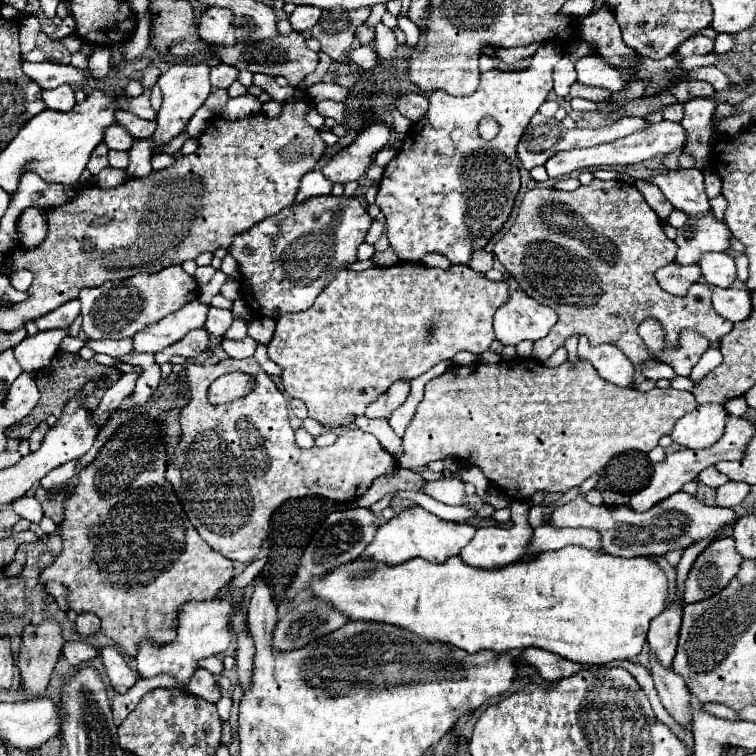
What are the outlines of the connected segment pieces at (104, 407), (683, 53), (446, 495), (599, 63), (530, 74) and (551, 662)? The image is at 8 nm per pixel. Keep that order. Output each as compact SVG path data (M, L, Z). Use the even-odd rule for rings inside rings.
M135 367L131 373L121 375L121 379L105 393L105 397L101 399L101 405L99 405L99 407L95 409L95 413L93 413L93 421L95 421L97 425L103 425L103 423L107 421L107 417L119 407L119 403L121 403L127 395L133 393L135 381L139 379L141 371L143 371L141 367Z
M693 35L683 45L679 45L679 57L707 55L707 53L711 53L711 49L713 49L713 39L707 39L703 35Z
M443 473L437 481L427 481L423 485L423 493L431 495L433 499L445 503L445 505L461 505L465 497L463 479L459 473Z
M585 57L585 59L579 59L575 63L575 69L577 69L577 79L585 85L597 85L597 87L605 87L613 93L617 91L623 91L627 89L627 85L623 83L623 79L619 77L619 73L607 65L605 59L601 57Z
M551 43L539 47L535 57L539 57L535 67L525 71L483 73L477 91L469 97L453 97L445 91L435 91L429 97L427 115L409 129L399 155L385 167L375 201L375 205L385 215L389 247L397 253L399 261L415 263L427 253L441 253L451 261L451 265L469 265L471 253L483 249L489 239L505 225L519 191L519 163L515 147L527 123L553 89L553 65L561 59L561 51ZM485 115L497 117L501 123L501 131L493 141L481 139L477 131L477 123Z
M527 649L523 651L519 663L527 663L531 667L535 667L539 671L539 675L547 681L559 681L565 677L571 677L575 673L579 673L585 665L581 663L571 663L565 659L559 659L557 655L551 655L547 651L539 651L539 649Z

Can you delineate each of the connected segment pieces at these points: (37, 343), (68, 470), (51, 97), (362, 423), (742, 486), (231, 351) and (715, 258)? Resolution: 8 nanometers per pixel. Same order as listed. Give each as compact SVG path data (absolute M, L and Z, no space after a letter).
M69 327L53 329L53 331L39 331L37 335L27 335L15 347L15 359L23 367L25 373L35 373L47 367L53 355L59 349L59 343L69 335Z
M77 459L67 461L67 463L51 469L51 471L41 479L41 485L43 485L43 487L53 487L53 485L59 485L59 483L67 483L67 481L75 475L75 469L77 469Z
M71 85L47 89L41 93L41 99L45 101L45 105L49 109L55 109L55 111L71 111L71 107L75 107L75 93L73 93Z
M359 417L355 419L355 425L357 429L363 429L371 435L375 435L379 439L379 443L391 453L391 455L399 455L403 451L403 445L401 445L401 439L393 433L391 425L383 419L367 419L367 417Z
M727 481L723 487L719 487L717 493L717 505L719 507L735 507L739 505L747 493L749 493L749 483L737 483L737 481Z
M246 336L244 339L239 339L239 341L231 341L231 339L223 339L221 341L221 347L223 351L233 357L233 359L245 359L245 357L253 357L255 349L257 349L257 341Z
M707 253L701 255L699 263L701 275L705 283L715 285L715 287L731 287L733 281L737 279L735 271L735 261L729 253Z

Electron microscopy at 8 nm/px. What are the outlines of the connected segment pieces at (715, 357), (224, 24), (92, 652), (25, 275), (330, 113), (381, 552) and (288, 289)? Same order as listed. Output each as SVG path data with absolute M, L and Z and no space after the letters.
M709 347L709 349L703 353L701 361L693 367L691 379L693 379L693 381L699 381L703 375L707 375L709 369L715 369L719 363L721 363L721 351L719 351L719 347Z
M205 7L199 17L199 35L213 45L235 43L233 13L225 7Z
M67 641L63 647L63 657L71 661L91 661L97 657L97 649L85 641Z
M23 269L23 271L15 271L15 273L9 278L12 286L17 291L27 291L31 287L31 281L33 281L33 273Z
M321 101L315 105L317 113L323 115L323 117L333 117L337 119L337 123L345 125L347 123L347 111L345 111L345 105L343 103L335 103L335 101Z
M413 507L413 509L403 511L397 519L391 519L385 525L381 525L375 539L367 545L367 549L363 551L359 559L377 561L385 565L401 565L409 559L423 557L431 563L445 563L449 557L459 555L459 551L473 539L475 531L477 529L471 525L443 521L435 517L433 513L425 511L423 507Z
M313 197L307 203L295 207L287 207L275 219L265 219L247 231L247 235L237 235L235 243L229 247L229 253L237 259L239 269L243 273L241 281L241 297L249 305L249 309L257 317L271 317L277 319L281 313L297 313L307 311L319 293L333 281L339 269L357 261L357 247L365 241L365 235L371 227L371 217L357 201L357 197Z

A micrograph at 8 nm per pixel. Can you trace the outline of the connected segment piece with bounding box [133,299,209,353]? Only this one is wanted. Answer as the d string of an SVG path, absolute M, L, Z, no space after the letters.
M191 299L179 311L171 313L167 319L161 319L159 323L147 327L147 331L141 331L139 335L135 335L133 351L157 353L181 341L191 329L205 325L207 311L209 311L209 305L201 303L199 299Z

